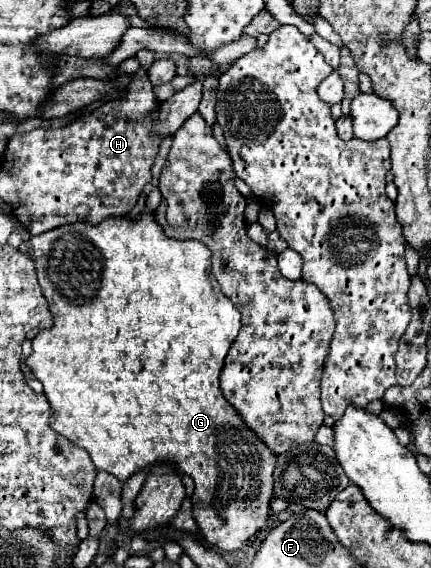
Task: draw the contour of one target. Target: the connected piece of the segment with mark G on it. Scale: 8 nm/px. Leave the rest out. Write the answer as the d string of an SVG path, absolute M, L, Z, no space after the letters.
M145 213L139 221L131 221L125 217L107 217L99 225L63 225L61 229L53 229L43 235L29 237L31 243L31 259L37 267L37 277L43 289L43 295L49 303L49 309L53 313L53 327L39 331L39 335L31 341L33 351L25 359L25 365L31 369L31 373L43 383L43 393L47 395L51 403L51 429L69 439L73 445L83 447L89 455L93 465L99 471L107 471L119 481L127 481L137 471L157 465L157 463L169 463L177 467L179 471L187 473L195 481L195 493L193 493L193 519L199 527L199 533L203 539L219 547L221 551L237 551L249 541L259 529L267 525L269 519L269 505L273 501L273 469L277 455L255 435L253 429L245 425L241 415L229 405L225 399L221 387L219 387L219 373L223 369L225 355L229 353L229 347L233 339L237 337L241 329L241 313L235 309L235 305L221 293L221 287L217 279L211 273L211 257L209 249L201 245L199 241L173 241L165 237L163 229L157 225L151 213Z

